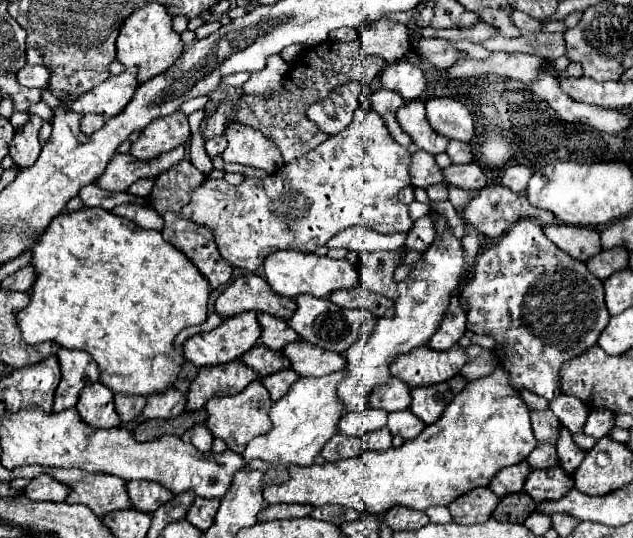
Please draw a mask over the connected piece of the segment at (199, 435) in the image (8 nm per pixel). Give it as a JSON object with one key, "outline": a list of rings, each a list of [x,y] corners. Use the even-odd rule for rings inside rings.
{"outline":[[[195,426],[195,428],[191,428],[189,432],[185,432],[181,438],[183,438],[185,442],[195,444],[195,448],[197,448],[201,454],[207,454],[207,452],[211,452],[213,436],[211,436],[211,434],[207,436],[205,432],[199,432],[199,430],[205,430],[205,426]],[[203,442],[207,442],[207,444],[203,444]]]}

